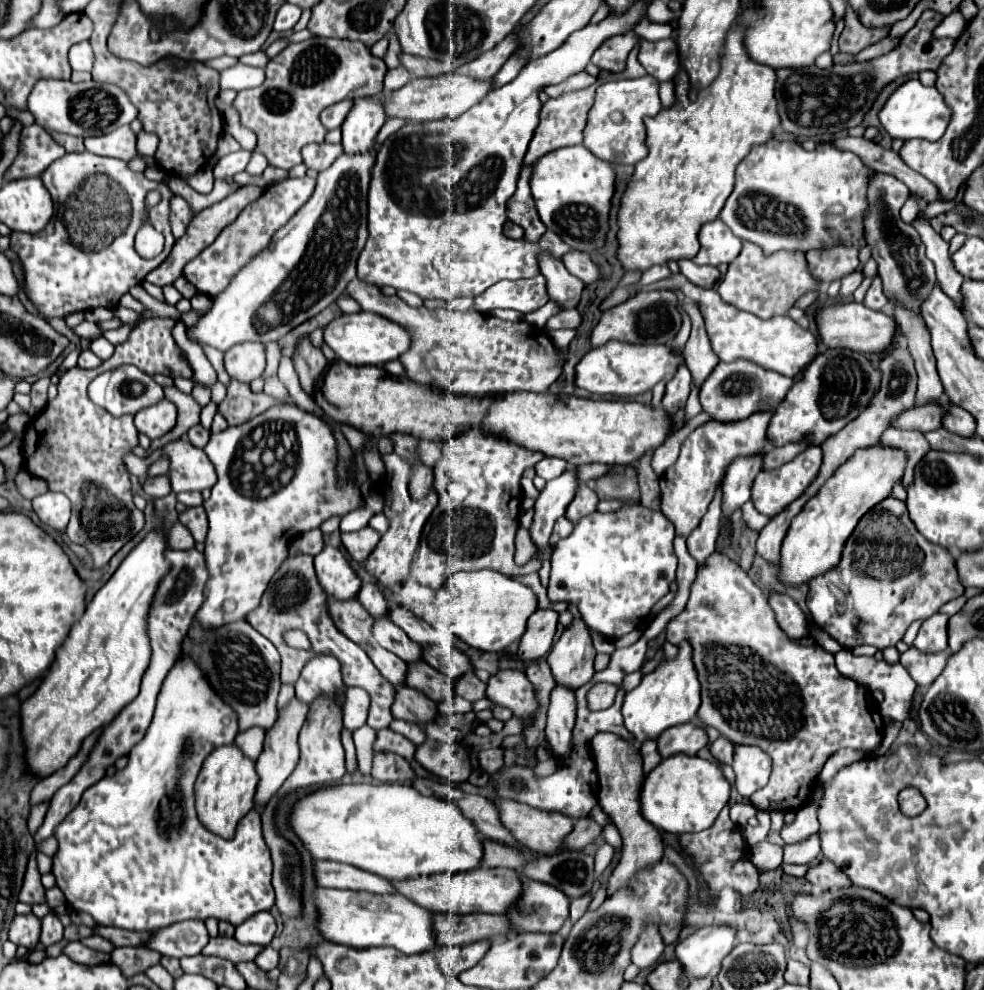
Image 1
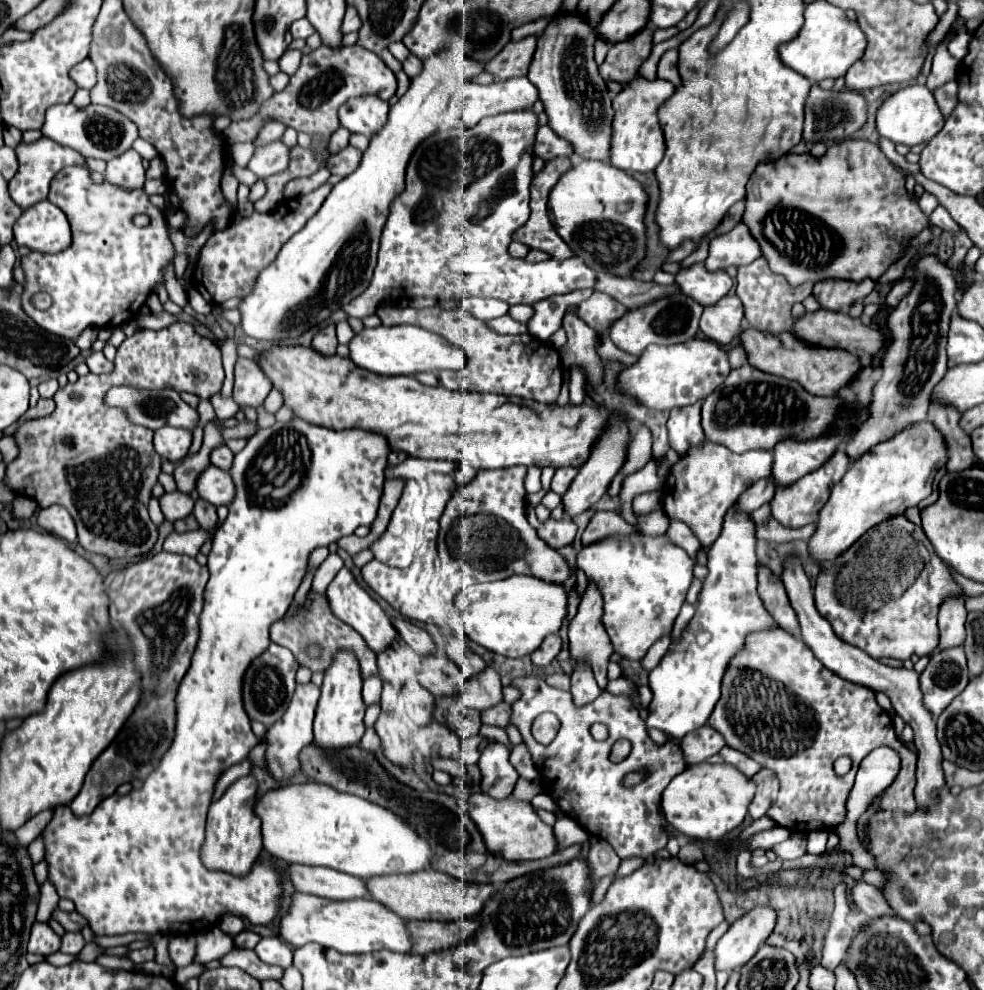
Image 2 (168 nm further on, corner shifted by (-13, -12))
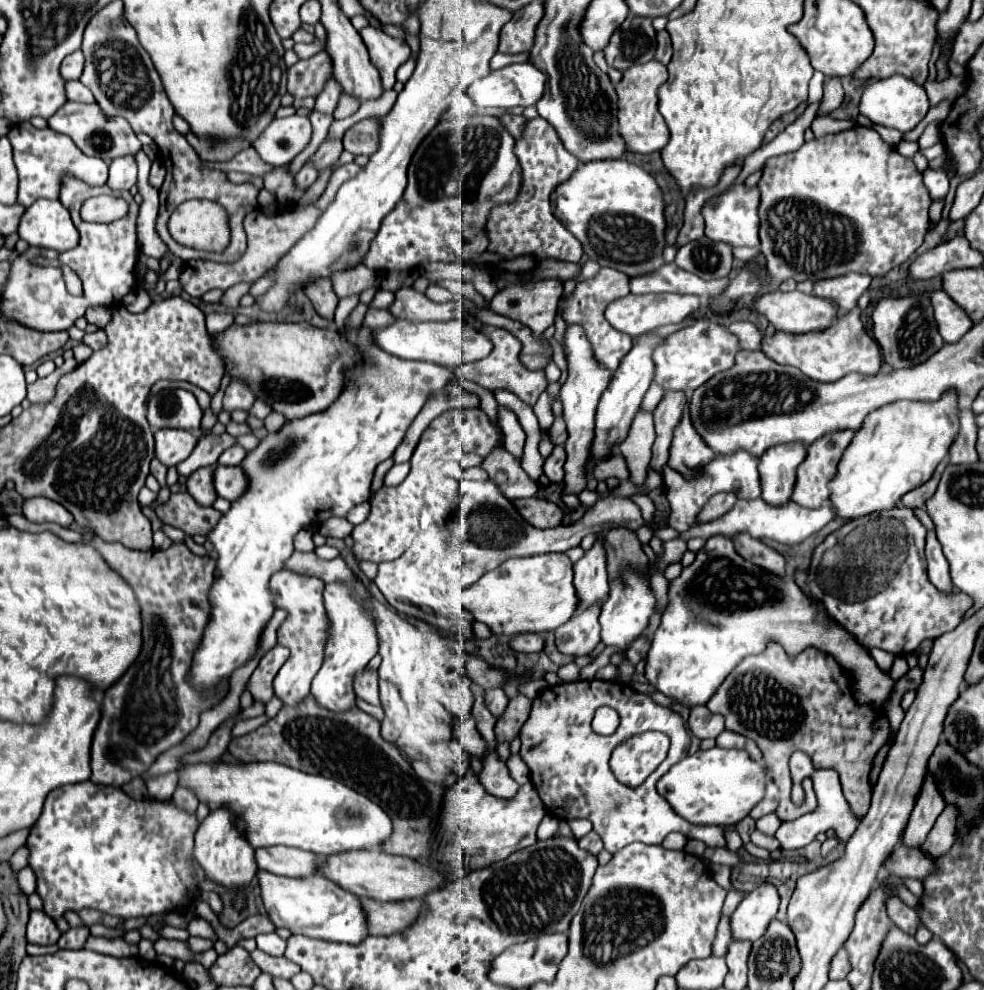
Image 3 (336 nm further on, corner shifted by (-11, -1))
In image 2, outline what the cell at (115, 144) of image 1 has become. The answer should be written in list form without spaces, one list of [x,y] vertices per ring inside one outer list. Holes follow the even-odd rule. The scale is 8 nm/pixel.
[[[131,148],[119,158],[113,158],[107,162],[107,172],[105,172],[107,182],[123,188],[123,190],[137,190],[143,188],[145,182],[145,168],[141,164],[141,156]]]

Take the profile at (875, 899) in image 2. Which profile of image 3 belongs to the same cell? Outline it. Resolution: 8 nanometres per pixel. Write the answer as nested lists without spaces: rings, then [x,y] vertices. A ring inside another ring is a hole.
[[[891,895],[891,897],[887,899],[885,907],[887,907],[887,911],[889,911],[889,919],[891,919],[897,927],[901,927],[903,931],[915,935],[915,929],[917,929],[917,925],[919,925],[921,921],[919,921],[917,913],[915,913],[911,907],[907,907],[907,905],[905,905],[899,897],[895,897],[895,895]]]

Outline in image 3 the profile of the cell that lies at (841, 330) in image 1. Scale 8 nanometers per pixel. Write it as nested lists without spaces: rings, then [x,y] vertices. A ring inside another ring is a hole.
[[[791,291],[791,293],[765,293],[755,305],[759,315],[765,315],[769,323],[775,325],[779,331],[787,333],[811,333],[811,331],[823,331],[829,329],[833,323],[839,319],[839,307],[831,299],[821,299],[817,295],[805,295],[801,291]]]

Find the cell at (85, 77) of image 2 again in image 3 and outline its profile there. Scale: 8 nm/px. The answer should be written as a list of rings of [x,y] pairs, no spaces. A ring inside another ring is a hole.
[[[75,51],[71,55],[67,55],[61,63],[61,75],[69,81],[69,79],[79,79],[81,71],[85,67],[85,57],[83,51]]]

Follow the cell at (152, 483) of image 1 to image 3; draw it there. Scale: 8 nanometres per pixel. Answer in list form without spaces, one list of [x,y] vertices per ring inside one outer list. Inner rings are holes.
[[[223,433],[223,435],[207,435],[207,437],[201,437],[199,443],[195,445],[195,449],[191,451],[189,459],[181,461],[177,465],[177,471],[179,475],[185,475],[189,477],[193,471],[197,471],[199,467],[211,467],[217,463],[219,455],[227,449],[235,445],[235,437],[231,437],[229,433]]]

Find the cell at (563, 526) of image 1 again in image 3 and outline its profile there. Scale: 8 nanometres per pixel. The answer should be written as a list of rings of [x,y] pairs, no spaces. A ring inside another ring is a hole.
[[[529,497],[529,499],[515,499],[513,505],[517,507],[517,511],[525,517],[525,521],[529,521],[535,527],[557,527],[563,523],[563,509],[551,501],[545,499],[537,499],[537,497]]]

